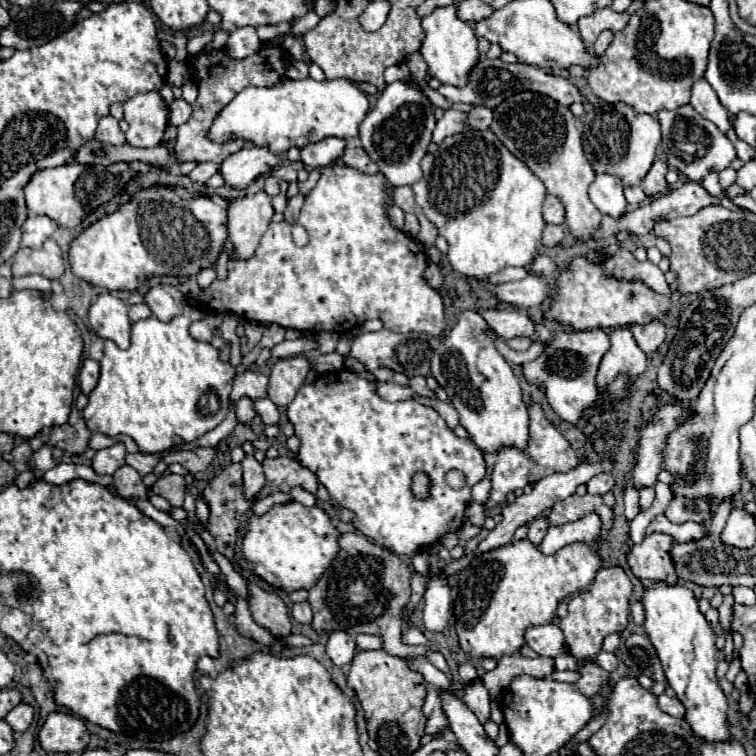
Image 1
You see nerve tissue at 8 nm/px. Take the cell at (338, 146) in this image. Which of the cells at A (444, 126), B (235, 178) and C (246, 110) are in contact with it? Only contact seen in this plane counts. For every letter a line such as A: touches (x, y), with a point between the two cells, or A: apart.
A: apart
B: apart
C: touches (322, 139)

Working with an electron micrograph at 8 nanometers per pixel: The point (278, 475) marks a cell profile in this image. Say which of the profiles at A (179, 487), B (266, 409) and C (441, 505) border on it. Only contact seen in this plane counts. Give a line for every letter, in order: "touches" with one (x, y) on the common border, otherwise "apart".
A: apart
B: apart
C: touches (307, 468)

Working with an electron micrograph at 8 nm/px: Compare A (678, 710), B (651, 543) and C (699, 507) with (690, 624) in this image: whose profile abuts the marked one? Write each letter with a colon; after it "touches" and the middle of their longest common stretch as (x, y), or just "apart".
A: touches (682, 704)
B: touches (663, 583)
C: apart

